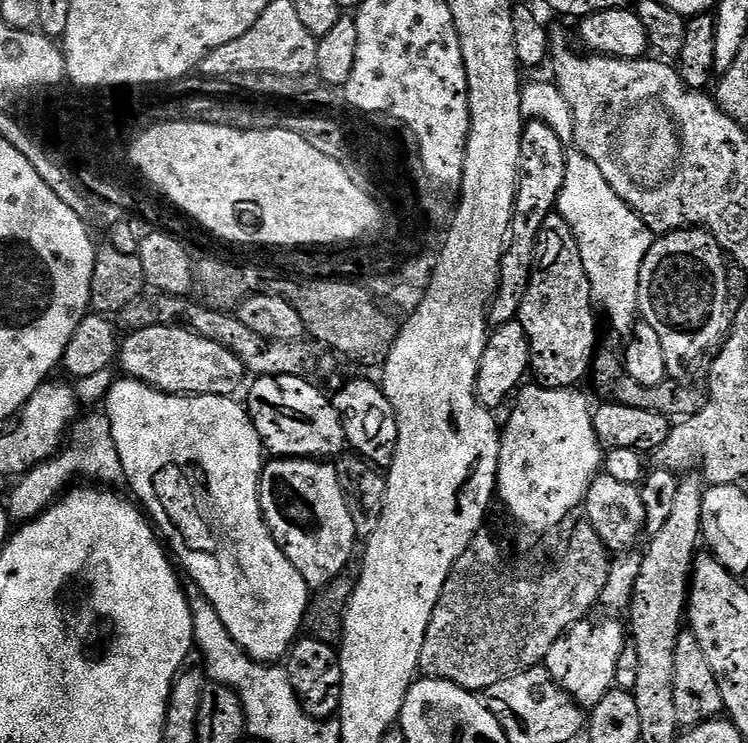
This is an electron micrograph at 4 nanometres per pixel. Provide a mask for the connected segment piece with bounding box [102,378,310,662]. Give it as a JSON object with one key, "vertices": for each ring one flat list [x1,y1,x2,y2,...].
{"vertices":[[119,378,112,384,108,397,104,400,102,411,108,417,110,430,114,438,114,446,118,446,118,458,122,462,124,480,132,487,131,495,138,501,139,507,150,517,158,529,163,543,170,549,171,555,178,561,179,567,188,571,188,580,202,590,202,594,214,606,218,618,222,618,222,626,242,646,242,650,252,660,261,662,276,662,279,658,287,657,288,649,296,643,304,627,304,615,308,609,310,589,308,583,294,570,290,558,282,554,276,539,270,534,268,524,260,509,260,472,266,463,264,446,258,438,258,430,254,430,254,422,248,416,247,407,240,404,232,396,175,396,143,384,140,380]]}

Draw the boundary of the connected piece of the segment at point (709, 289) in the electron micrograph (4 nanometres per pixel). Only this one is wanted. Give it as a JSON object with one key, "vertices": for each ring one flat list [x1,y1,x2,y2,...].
{"vertices":[[697,226,694,228,680,228,677,232,666,232,657,235,652,241,650,250,646,254,646,258,642,262,642,270,638,274,638,306,640,311,638,313,639,319,645,324,654,326,654,330,658,333,658,342,662,342,662,355,666,358,666,370,668,371,669,377,673,381,683,381,683,376,687,374,692,368,692,363,711,346,712,343,715,345,717,341,725,335,726,332,726,320,724,324,724,315,730,312,728,307,728,270,729,265,726,261,726,253,711,232,705,230,703,227]]}

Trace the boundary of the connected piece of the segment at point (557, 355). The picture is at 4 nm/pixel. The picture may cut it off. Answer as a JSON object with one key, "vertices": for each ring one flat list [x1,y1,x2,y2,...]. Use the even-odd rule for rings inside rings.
{"vertices":[[553,210,546,218,546,222,542,222,542,230,540,231,540,239,536,249,536,263,532,265,532,277,528,283,526,294,522,298,522,306,520,307,520,315,518,317,522,330,526,330,526,338,530,346,530,372,534,377,535,383,546,388,571,388,575,389,580,379,587,377,590,372,590,365,594,359,594,353,597,351,596,345,596,316,597,309,594,307,592,298,592,287,590,286,590,278,586,274,586,266,582,266,582,254,578,250,578,242,574,238,574,234,570,230,570,226,566,222,566,218,562,218,559,211]]}

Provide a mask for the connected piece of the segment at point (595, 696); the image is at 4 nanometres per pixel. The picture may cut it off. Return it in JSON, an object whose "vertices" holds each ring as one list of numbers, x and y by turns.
{"vertices":[[585,618,577,624,572,624,550,646,550,654,546,654,543,667,554,678,554,682,565,692,581,709,590,710,606,698,608,691,616,683,618,670,618,654,626,646,626,628,619,624,619,619,592,620]]}

